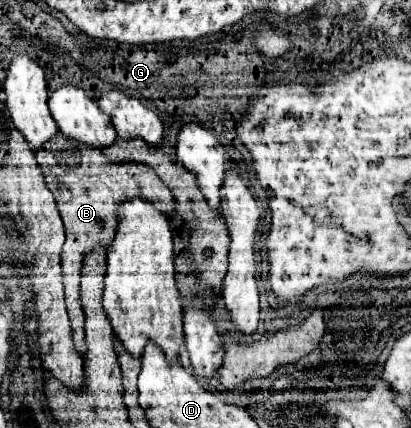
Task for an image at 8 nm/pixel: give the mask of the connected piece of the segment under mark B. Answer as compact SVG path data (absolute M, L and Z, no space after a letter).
M62 134L54 136L54 142L48 142L44 148L36 152L38 166L42 168L48 180L56 180L58 184L48 184L52 190L64 228L66 242L62 248L62 276L64 276L64 294L66 308L72 326L74 348L80 352L82 360L86 360L86 342L84 342L84 310L80 304L80 270L84 256L94 250L94 246L102 246L108 250L114 240L114 230L118 228L118 202L126 202L126 198L146 198L154 208L172 218L174 198L172 192L162 184L162 180L154 174L154 170L146 164L110 164L104 154L96 148L88 148L84 144L70 138L62 138Z

